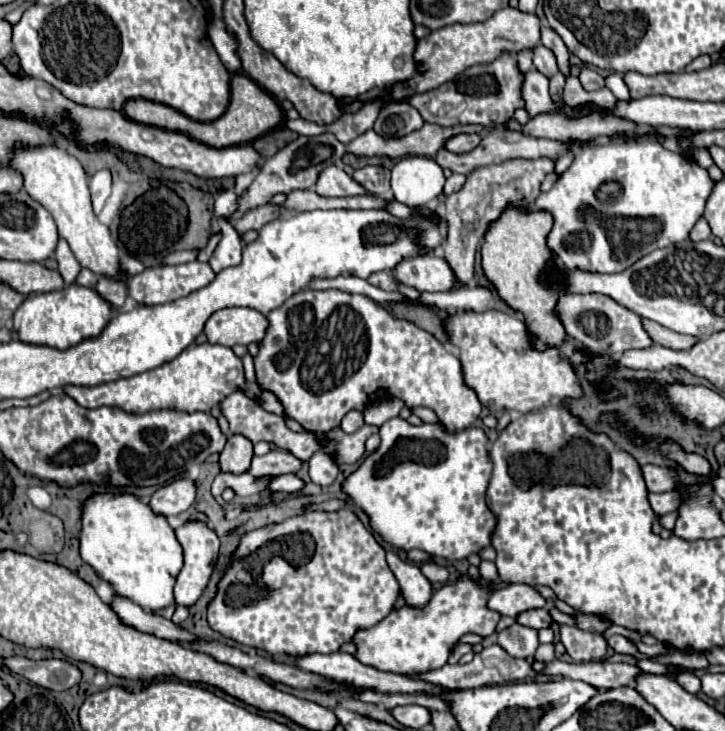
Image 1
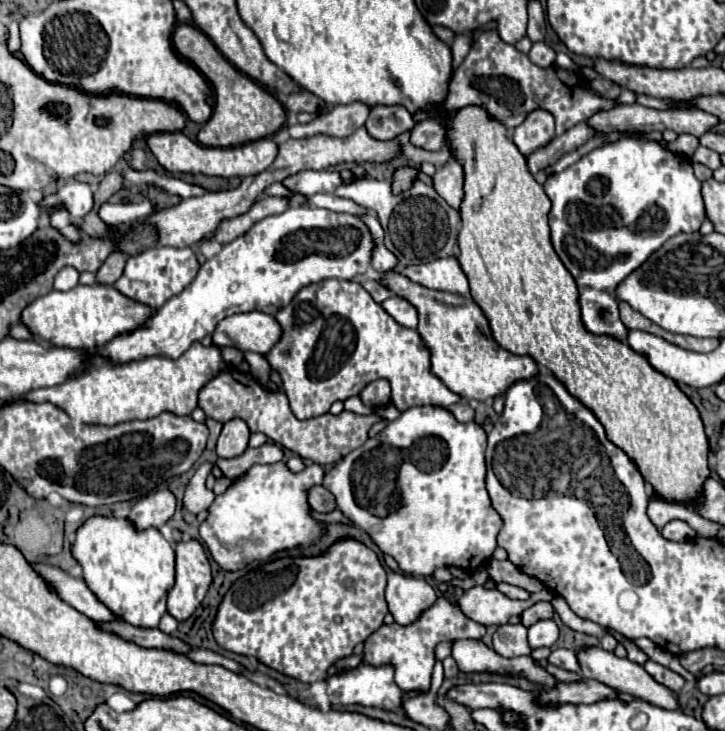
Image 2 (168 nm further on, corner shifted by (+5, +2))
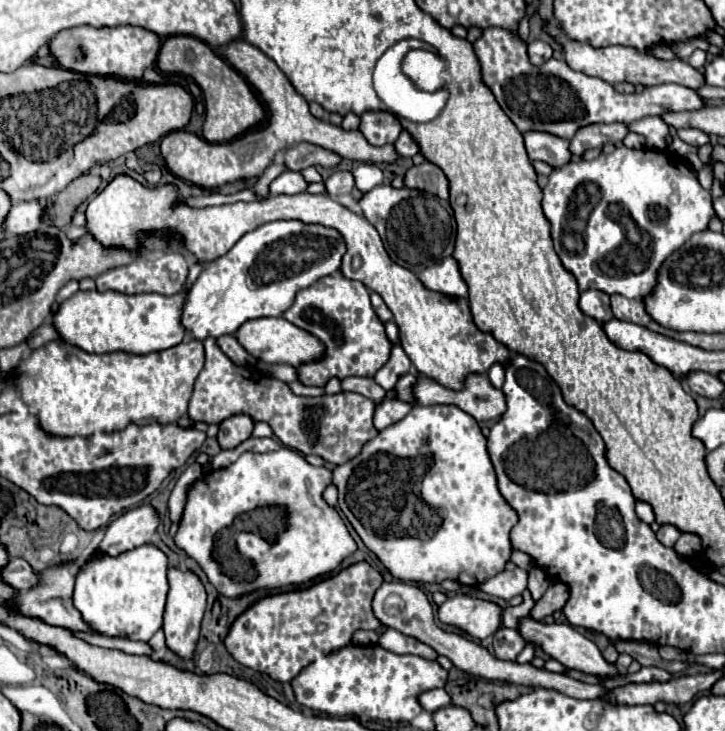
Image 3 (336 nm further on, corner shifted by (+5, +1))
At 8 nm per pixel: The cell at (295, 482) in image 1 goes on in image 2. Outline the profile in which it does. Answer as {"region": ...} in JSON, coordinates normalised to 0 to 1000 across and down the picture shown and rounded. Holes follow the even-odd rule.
{"region":[[[430,665],[425,670],[425,687],[428,692],[441,700],[441,703],[450,703],[450,700],[458,700],[463,695],[463,687],[461,687],[461,679],[447,668],[447,665]]]}

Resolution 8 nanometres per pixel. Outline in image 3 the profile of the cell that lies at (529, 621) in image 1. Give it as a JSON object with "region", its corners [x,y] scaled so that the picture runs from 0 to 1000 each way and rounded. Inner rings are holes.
{"region":[[[764,795],[756,803],[756,808],[748,814],[748,819],[737,828],[731,841],[737,841],[737,847],[750,847],[750,844],[761,841],[764,836],[772,836],[781,828],[783,817],[786,817],[783,814],[783,800],[775,798],[775,795]]]}

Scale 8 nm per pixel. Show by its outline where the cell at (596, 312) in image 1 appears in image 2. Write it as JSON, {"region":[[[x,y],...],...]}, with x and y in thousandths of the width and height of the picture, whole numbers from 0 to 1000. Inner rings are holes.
{"region":[[[808,394],[800,397],[800,424],[803,424],[803,440],[811,454],[844,460],[855,468],[863,468],[866,451],[855,438],[852,427],[852,410],[841,399]]]}

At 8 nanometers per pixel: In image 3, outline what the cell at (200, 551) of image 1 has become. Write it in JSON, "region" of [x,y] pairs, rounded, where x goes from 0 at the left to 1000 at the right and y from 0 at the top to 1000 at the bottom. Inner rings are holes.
{"region":[[[232,778],[232,822],[229,822],[229,836],[226,836],[226,871],[229,871],[229,885],[243,893],[248,902],[265,902],[270,891],[270,880],[276,871],[276,852],[281,844],[281,830],[284,830],[284,808],[276,792],[257,781],[251,784],[248,778]]]}

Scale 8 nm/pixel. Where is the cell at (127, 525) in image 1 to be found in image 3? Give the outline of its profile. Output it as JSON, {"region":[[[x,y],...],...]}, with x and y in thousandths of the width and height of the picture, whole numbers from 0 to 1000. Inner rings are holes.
{"region":[[[199,746],[163,762],[130,762],[110,778],[105,789],[102,830],[110,836],[116,852],[135,869],[171,869],[182,877],[204,877],[223,858],[232,811],[229,781],[232,765],[212,746]]]}

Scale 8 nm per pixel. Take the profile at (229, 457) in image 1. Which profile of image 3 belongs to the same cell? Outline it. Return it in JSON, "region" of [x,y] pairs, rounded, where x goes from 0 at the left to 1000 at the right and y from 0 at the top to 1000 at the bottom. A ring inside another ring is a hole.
{"region":[[[337,565],[320,568],[303,579],[301,606],[306,614],[323,614],[348,595],[348,587],[350,587],[350,576],[345,573],[345,568]]]}

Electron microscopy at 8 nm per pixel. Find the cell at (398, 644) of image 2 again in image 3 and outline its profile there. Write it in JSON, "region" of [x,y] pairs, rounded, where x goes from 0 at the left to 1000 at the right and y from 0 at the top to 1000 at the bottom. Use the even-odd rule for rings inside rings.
{"region":[[[599,943],[599,945],[588,945],[588,951],[582,951],[582,967],[590,973],[590,975],[599,975],[604,973],[607,967],[615,967],[621,964],[621,951],[612,945],[612,943]]]}

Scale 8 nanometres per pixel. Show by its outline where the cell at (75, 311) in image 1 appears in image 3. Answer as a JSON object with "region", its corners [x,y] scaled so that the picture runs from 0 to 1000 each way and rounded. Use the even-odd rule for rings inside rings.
{"region":[[[268,368],[265,379],[257,384],[254,398],[237,406],[221,401],[168,404],[163,398],[108,398],[86,415],[80,428],[72,434],[72,442],[88,466],[124,483],[174,480],[185,486],[204,486],[212,480],[226,480],[248,472],[257,461],[248,434],[265,384]]]}

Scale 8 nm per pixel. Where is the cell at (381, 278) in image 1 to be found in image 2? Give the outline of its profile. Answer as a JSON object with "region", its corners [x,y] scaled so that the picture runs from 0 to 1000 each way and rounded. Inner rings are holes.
{"region":[[[505,383],[505,386],[499,386],[499,391],[502,391],[505,399],[510,399],[510,405],[519,413],[527,413],[527,410],[532,410],[532,408],[541,405],[541,399],[532,391],[527,391],[521,383]]]}

